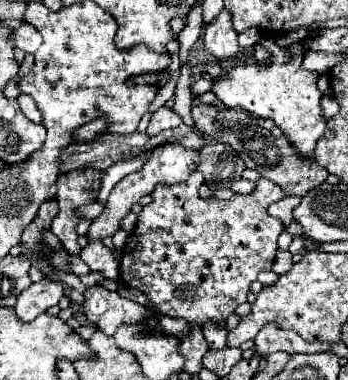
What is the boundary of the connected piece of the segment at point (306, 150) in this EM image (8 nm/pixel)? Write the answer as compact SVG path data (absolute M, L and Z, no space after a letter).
M262 39L262 45L272 53L268 67L260 63L236 65L226 77L214 81L212 91L228 107L242 107L254 117L270 117L282 129L284 137L290 141L292 149L302 159L314 159L314 149L318 139L324 135L328 121L320 109L322 93L316 87L318 75L300 67L300 57L286 57L286 49L270 39Z

